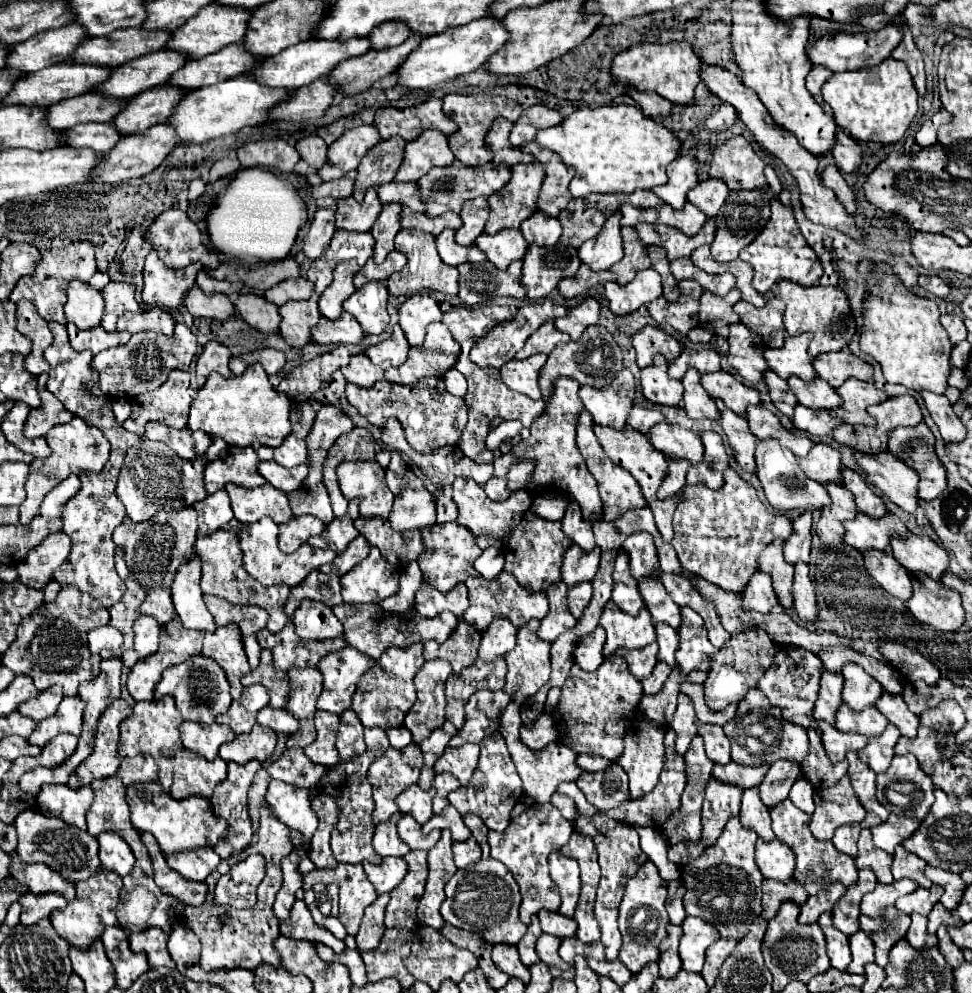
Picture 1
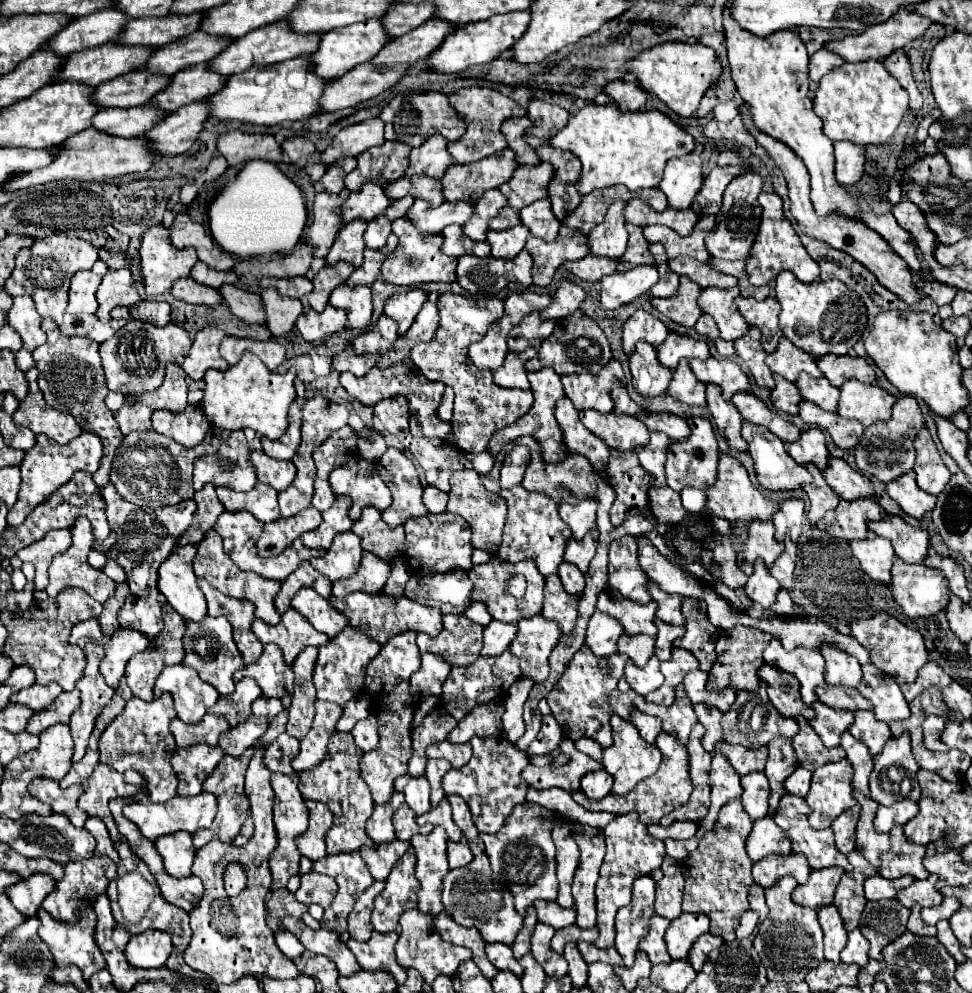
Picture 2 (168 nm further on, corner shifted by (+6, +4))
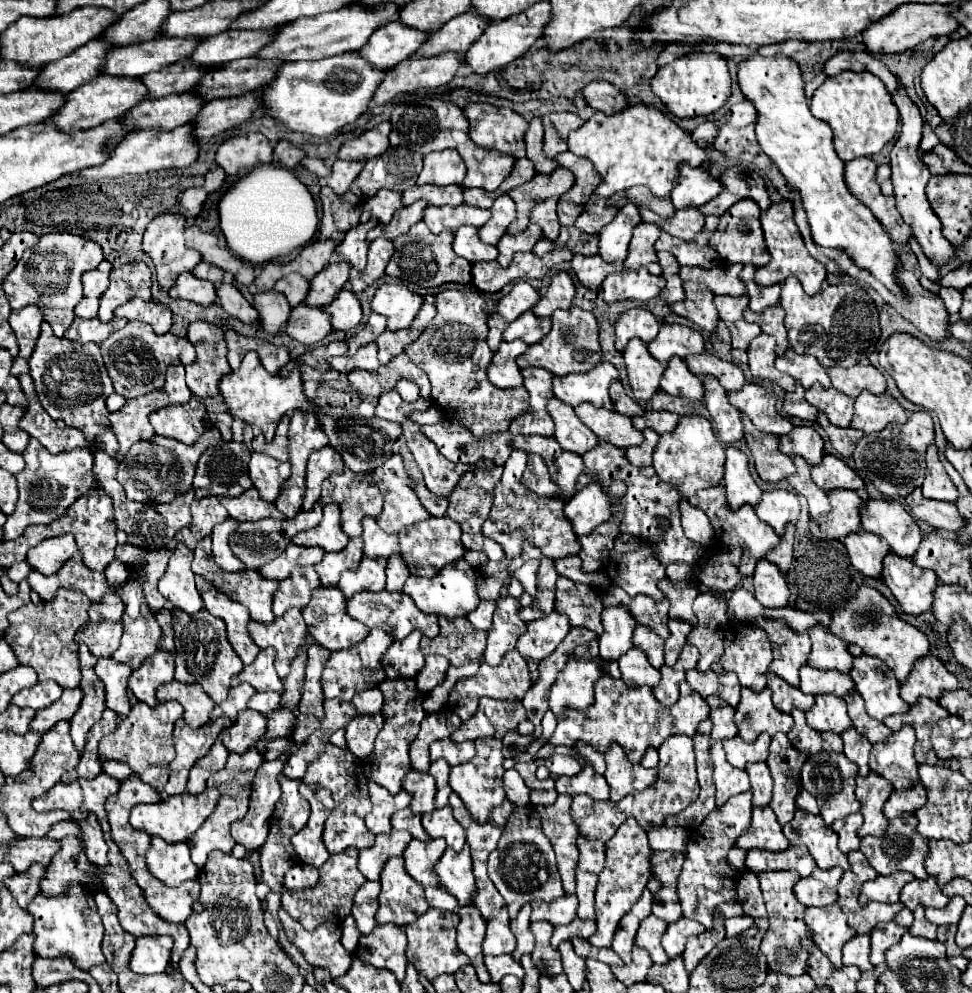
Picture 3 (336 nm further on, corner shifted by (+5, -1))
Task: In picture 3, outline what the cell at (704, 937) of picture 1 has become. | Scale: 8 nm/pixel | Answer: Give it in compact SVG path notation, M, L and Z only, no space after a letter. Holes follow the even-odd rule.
M681 917L679 921L675 921L675 923L671 923L671 925L667 927L667 931L665 931L663 939L661 939L661 945L663 945L663 949L667 951L669 959L673 959L673 957L677 957L677 955L683 953L685 943L687 943L687 939L689 939L691 935L699 935L699 933L703 933L703 931L705 931L705 927L703 927L701 923L689 921L689 919L683 919L683 917Z

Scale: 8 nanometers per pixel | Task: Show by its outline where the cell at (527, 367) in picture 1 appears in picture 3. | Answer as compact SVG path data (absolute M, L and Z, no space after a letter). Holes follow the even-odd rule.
M521 339L503 341L491 359L491 371L487 373L489 381L501 389L523 385L523 377L515 359L525 351L527 351L527 345Z

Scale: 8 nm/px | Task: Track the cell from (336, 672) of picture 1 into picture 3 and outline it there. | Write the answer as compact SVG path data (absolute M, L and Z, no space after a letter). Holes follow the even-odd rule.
M371 629L371 633L361 643L353 645L353 649L333 651L323 669L323 677L321 677L325 699L337 697L343 701L351 701L355 693L373 689L381 681L385 681L385 669L381 665L381 657L391 643L393 643L393 637L389 637L389 633L381 633L381 629Z

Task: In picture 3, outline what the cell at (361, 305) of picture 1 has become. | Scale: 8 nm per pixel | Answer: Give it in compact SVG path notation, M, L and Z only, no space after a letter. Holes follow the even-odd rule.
M347 289L337 293L337 297L321 309L331 315L333 329L345 331L345 329L353 329L361 323L361 305L359 305L357 297Z

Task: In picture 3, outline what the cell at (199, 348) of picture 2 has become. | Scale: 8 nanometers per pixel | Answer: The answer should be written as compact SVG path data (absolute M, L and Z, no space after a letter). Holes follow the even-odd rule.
M195 321L187 329L187 339L195 345L197 361L187 369L187 387L199 399L215 397L219 393L219 379L231 371L227 363L227 345L223 339L223 329Z

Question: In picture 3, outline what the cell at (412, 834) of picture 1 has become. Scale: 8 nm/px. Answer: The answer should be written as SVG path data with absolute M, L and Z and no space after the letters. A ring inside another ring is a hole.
M403 809L403 811L393 813L391 825L393 825L393 829L405 829L405 831L409 831L415 839L421 839L421 841L429 839L429 835L425 833L425 829L421 827L421 817L415 815L411 809Z

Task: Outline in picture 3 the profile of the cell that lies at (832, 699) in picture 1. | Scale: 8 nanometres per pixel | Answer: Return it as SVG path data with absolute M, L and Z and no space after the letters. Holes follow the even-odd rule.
M761 619L753 621L753 625L765 629L769 635L771 651L773 651L773 663L771 671L777 673L787 683L799 687L799 667L807 663L807 657L811 653L811 641L807 633L793 633L785 621L773 621L773 619Z

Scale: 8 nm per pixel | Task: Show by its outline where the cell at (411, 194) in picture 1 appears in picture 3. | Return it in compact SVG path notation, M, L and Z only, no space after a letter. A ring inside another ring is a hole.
M425 185L425 187L413 187L403 193L403 205L411 205L419 199L425 199L429 205L461 205L461 187L459 185L447 185L447 187L437 187L437 185Z

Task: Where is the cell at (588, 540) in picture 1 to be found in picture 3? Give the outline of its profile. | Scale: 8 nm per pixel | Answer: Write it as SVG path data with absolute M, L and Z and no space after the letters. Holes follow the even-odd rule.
M591 481L583 491L575 493L565 507L565 515L573 523L575 533L579 537L589 535L597 525L607 521L611 517L611 507L621 499L621 495L625 495L623 481L613 481L609 493L605 493L597 481Z

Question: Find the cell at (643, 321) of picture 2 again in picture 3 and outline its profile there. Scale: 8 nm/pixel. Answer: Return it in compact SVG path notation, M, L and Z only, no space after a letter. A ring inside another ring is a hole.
M629 309L615 321L615 347L623 351L629 339L639 337L645 343L653 341L659 333L659 321L647 309Z

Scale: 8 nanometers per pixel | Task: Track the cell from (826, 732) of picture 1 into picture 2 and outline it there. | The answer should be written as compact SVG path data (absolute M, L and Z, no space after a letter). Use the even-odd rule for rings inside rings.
M822 702L812 704L816 718L810 720L810 726L816 730L826 748L836 748L840 744L840 736L848 730L854 716L850 712L838 712L828 708Z

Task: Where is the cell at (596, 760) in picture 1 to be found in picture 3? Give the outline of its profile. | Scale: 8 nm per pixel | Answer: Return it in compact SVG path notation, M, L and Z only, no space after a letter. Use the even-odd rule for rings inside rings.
M609 674L603 675L595 685L595 703L581 713L579 709L565 709L565 713L559 713L557 717L557 729L549 737L551 745L567 745L575 747L577 741L585 741L605 753L609 749L611 739L617 741L631 763L641 763L647 749L659 749L661 743L671 735L689 735L693 737L697 731L697 725L709 717L709 705L707 701L693 691L687 681L681 681L679 685L681 695L675 707L663 707L655 697L653 691L645 687L629 689L622 679L613 679Z

